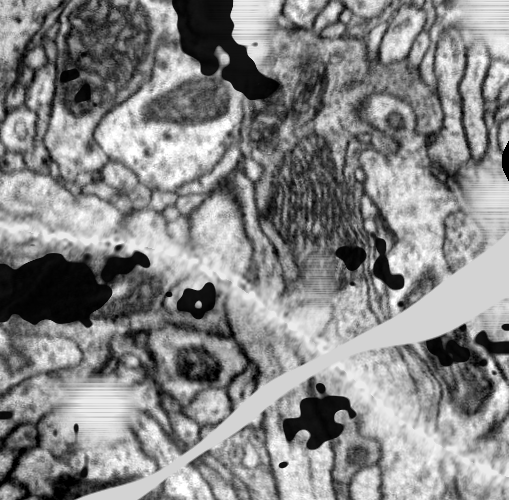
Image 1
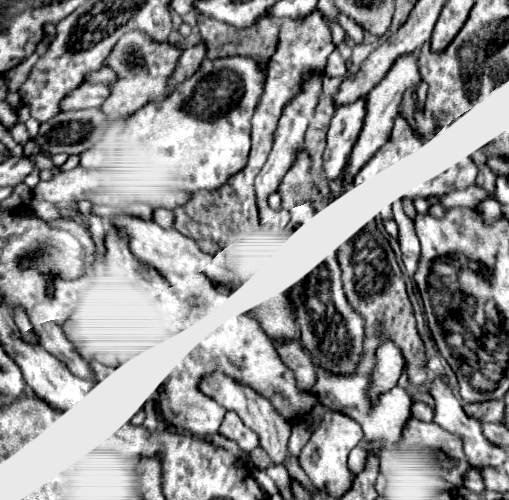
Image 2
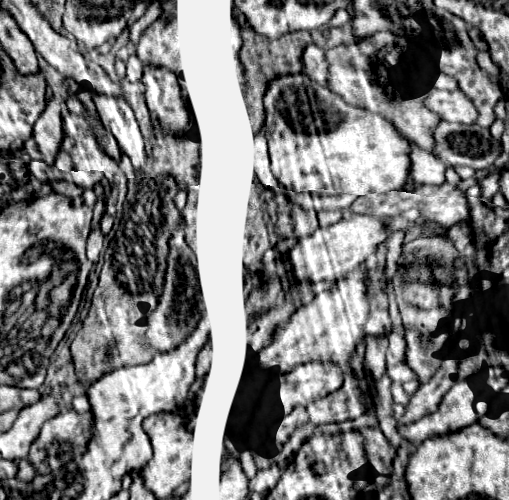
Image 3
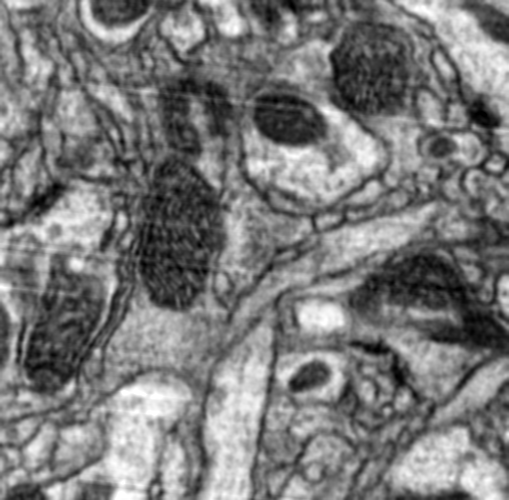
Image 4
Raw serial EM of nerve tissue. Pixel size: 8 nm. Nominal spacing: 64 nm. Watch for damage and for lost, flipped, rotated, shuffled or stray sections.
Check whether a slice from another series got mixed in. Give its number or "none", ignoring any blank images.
none

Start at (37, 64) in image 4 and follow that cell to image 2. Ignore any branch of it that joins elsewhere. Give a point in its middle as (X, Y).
(455, 13)

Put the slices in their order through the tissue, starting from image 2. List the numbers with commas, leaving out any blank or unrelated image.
2, 3, 4, 1

